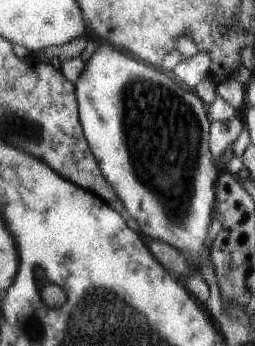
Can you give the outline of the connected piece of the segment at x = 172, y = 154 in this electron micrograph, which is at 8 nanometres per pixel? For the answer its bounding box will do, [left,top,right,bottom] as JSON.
[75,43,217,272]

